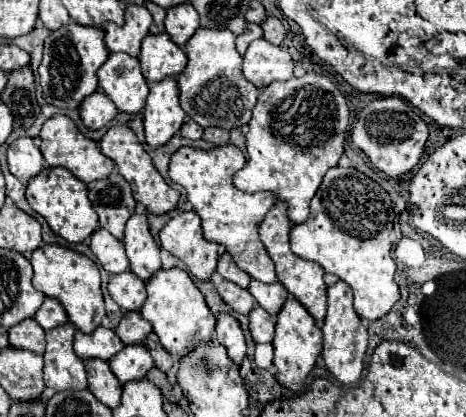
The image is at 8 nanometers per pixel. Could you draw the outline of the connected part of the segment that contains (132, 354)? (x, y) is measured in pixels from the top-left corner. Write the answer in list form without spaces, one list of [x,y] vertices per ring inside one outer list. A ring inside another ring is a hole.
[[[136,344],[124,346],[124,350],[118,352],[118,356],[114,356],[114,360],[110,360],[108,364],[118,382],[128,384],[132,380],[142,380],[146,372],[154,366],[154,360],[142,344]]]

